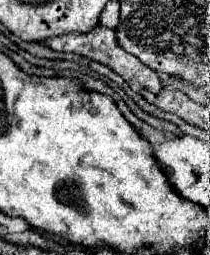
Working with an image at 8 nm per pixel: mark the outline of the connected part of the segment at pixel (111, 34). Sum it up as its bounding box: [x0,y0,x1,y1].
[44,26,162,94]

